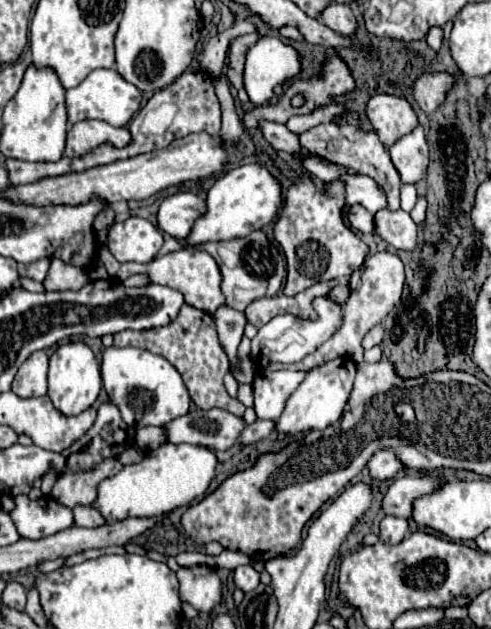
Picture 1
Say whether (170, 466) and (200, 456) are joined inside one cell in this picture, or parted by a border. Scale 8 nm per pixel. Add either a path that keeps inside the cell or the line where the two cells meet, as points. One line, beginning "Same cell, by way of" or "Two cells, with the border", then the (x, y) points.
Same cell, by way of (185, 465)

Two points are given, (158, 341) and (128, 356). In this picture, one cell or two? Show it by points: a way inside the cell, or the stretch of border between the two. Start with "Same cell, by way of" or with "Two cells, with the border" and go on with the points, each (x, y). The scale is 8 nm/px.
Two cells, with the border (106, 349), (112, 346), (120, 348), (138, 347), (139, 349), (151, 351), (155, 355), (165, 357), (181, 374), (189, 390), (193, 407)

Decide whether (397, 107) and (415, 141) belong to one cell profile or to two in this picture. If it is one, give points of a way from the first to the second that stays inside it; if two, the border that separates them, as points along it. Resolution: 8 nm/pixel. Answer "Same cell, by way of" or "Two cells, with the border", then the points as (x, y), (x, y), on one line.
Two cells, with the border (388, 150), (401, 137), (411, 133), (418, 124)

